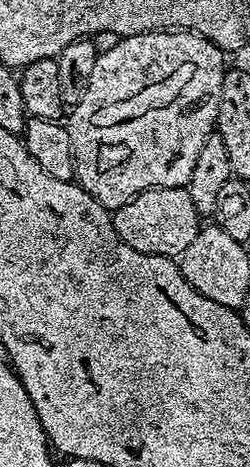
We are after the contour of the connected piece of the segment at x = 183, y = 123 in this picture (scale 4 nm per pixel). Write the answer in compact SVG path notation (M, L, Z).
M147 31L144 35L129 35L120 38L119 44L110 53L101 53L93 65L93 74L85 85L82 95L74 100L75 108L65 119L69 133L71 152L75 162L74 182L85 189L102 207L114 209L125 205L139 191L148 187L186 187L189 177L193 177L193 165L197 165L197 153L201 153L201 145L216 130L215 122L221 105L221 81L225 70L225 52L204 35L194 33L164 33L163 31Z

